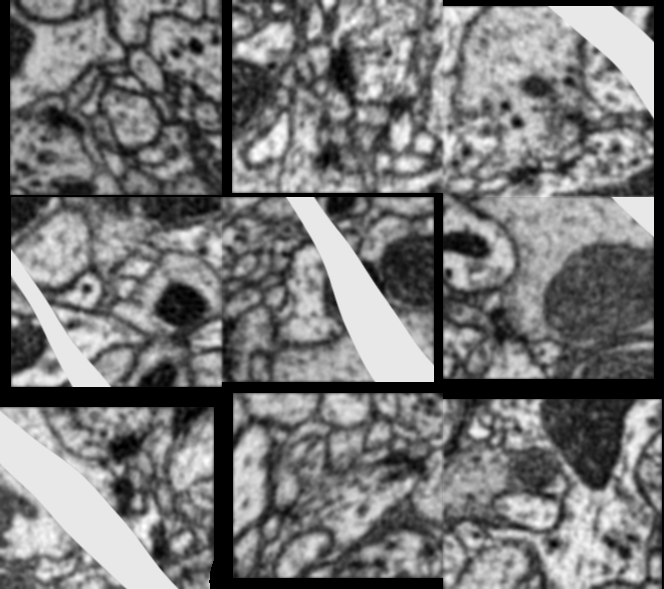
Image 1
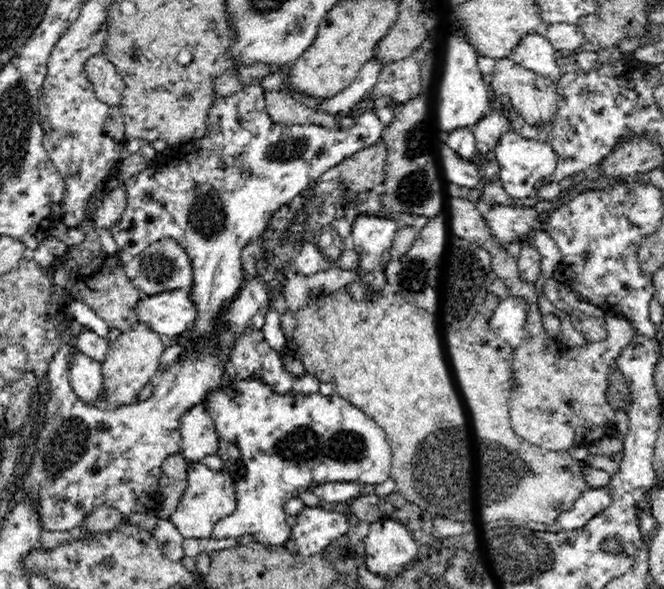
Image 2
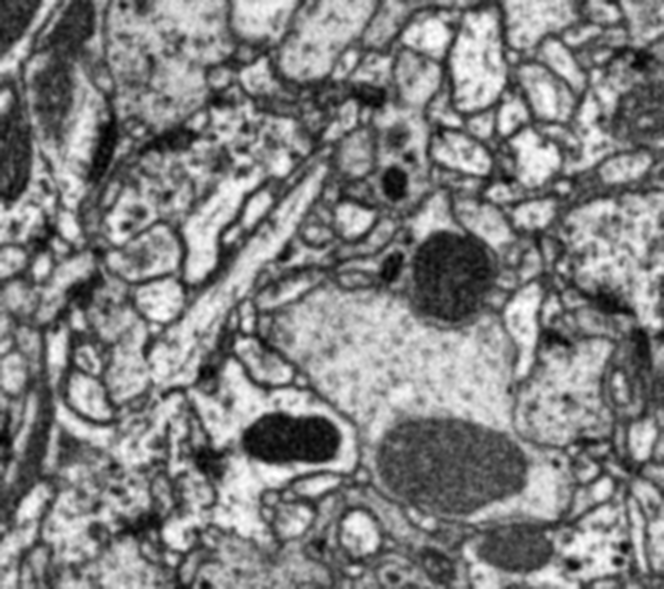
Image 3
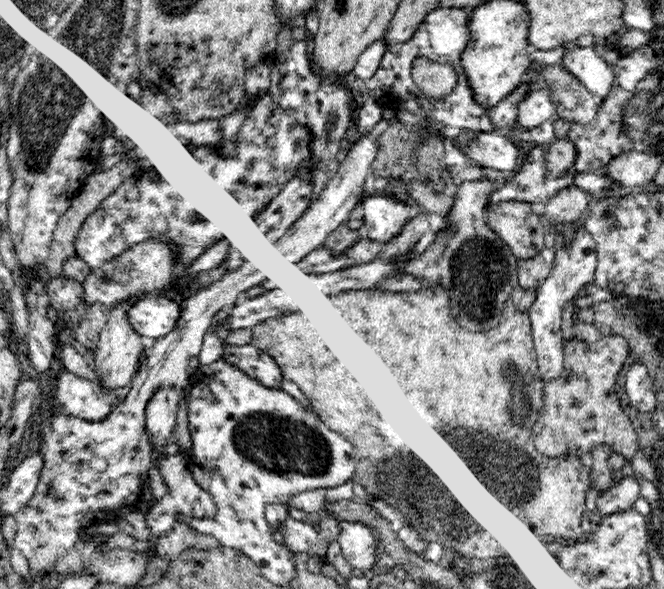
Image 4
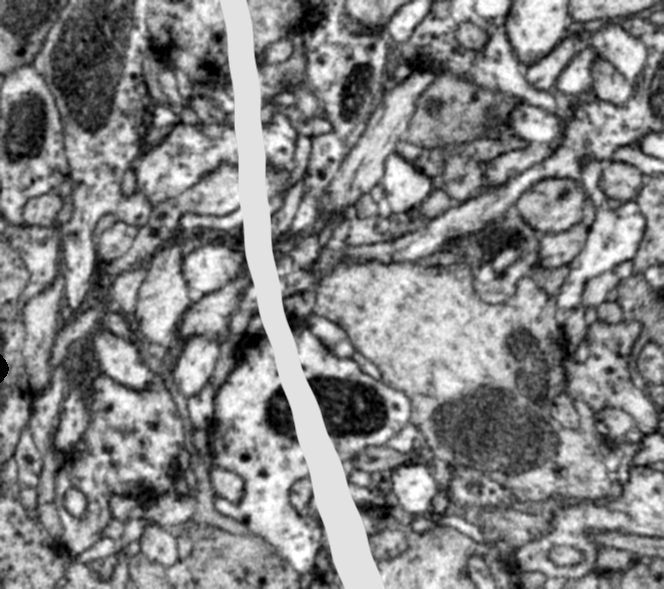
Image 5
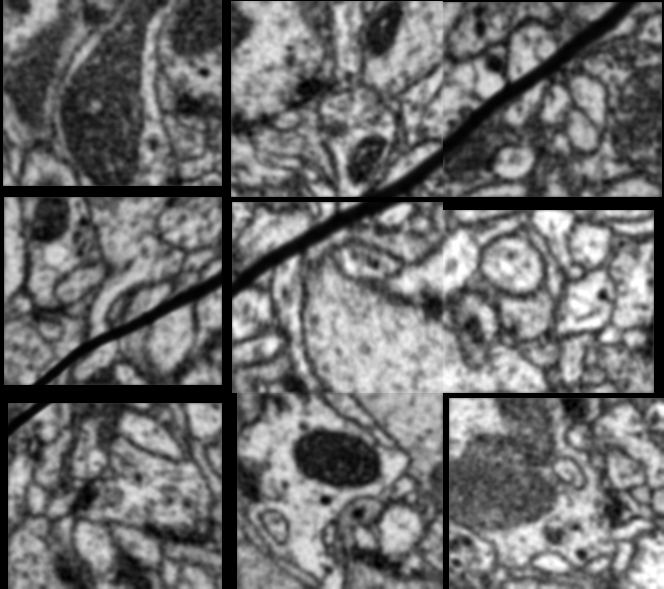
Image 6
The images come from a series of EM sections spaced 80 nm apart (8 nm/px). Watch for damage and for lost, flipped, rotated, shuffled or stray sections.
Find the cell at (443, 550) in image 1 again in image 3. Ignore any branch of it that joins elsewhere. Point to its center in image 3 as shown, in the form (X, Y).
(88, 395)

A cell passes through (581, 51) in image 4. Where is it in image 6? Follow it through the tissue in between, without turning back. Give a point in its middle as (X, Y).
(589, 94)

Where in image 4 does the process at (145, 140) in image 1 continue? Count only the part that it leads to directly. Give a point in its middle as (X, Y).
(186, 498)

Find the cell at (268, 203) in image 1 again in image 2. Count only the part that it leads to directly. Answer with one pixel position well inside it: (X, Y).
(365, 171)

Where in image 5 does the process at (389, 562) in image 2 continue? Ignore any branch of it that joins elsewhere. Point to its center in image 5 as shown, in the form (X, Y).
(415, 487)

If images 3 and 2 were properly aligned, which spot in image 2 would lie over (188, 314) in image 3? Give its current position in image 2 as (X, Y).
(207, 325)

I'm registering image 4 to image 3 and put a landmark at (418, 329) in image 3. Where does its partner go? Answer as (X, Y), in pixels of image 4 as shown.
(448, 338)

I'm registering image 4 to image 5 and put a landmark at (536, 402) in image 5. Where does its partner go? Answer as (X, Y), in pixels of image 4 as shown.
(517, 434)

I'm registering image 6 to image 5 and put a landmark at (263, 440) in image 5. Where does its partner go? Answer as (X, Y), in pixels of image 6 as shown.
(297, 483)

